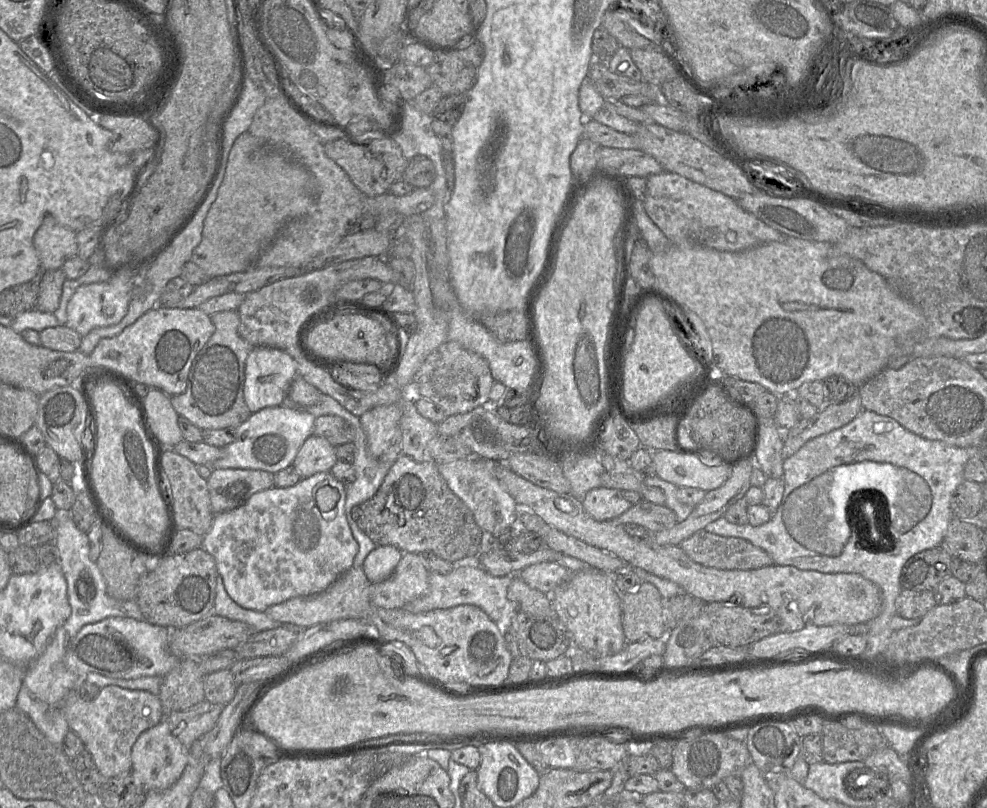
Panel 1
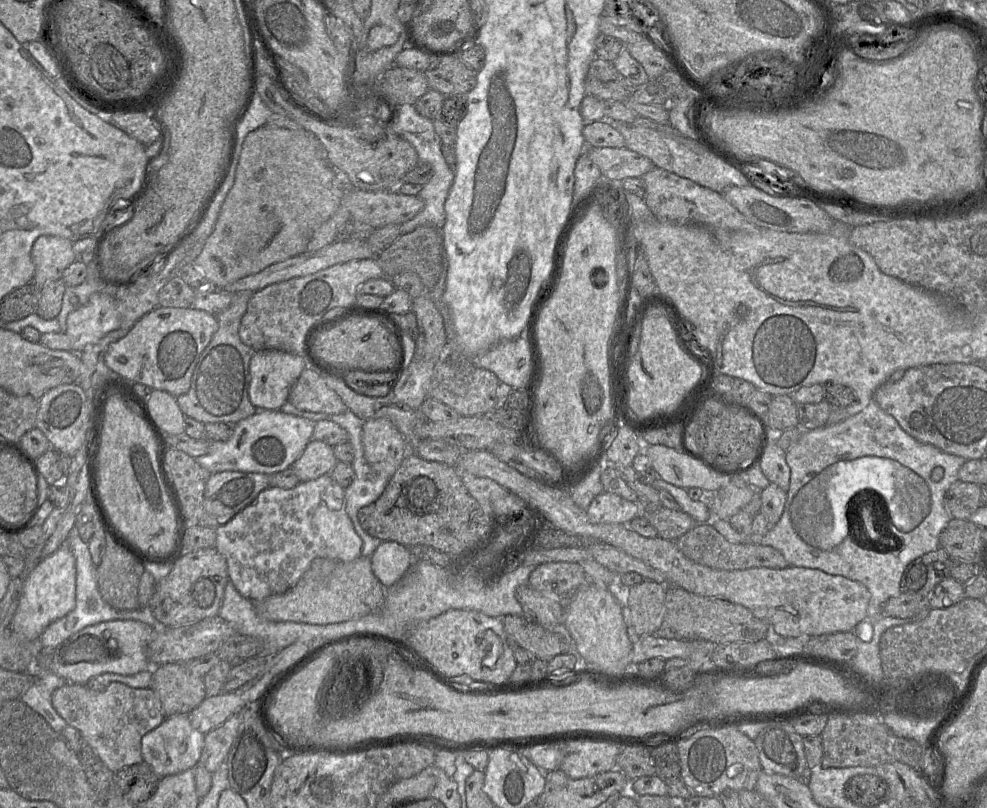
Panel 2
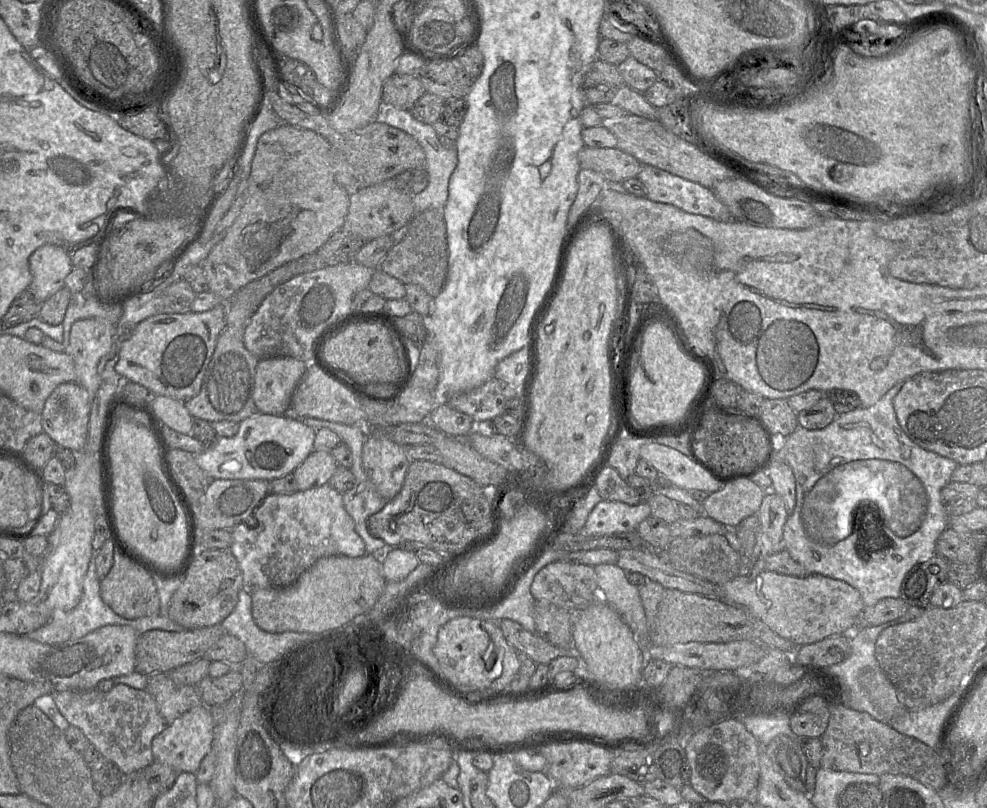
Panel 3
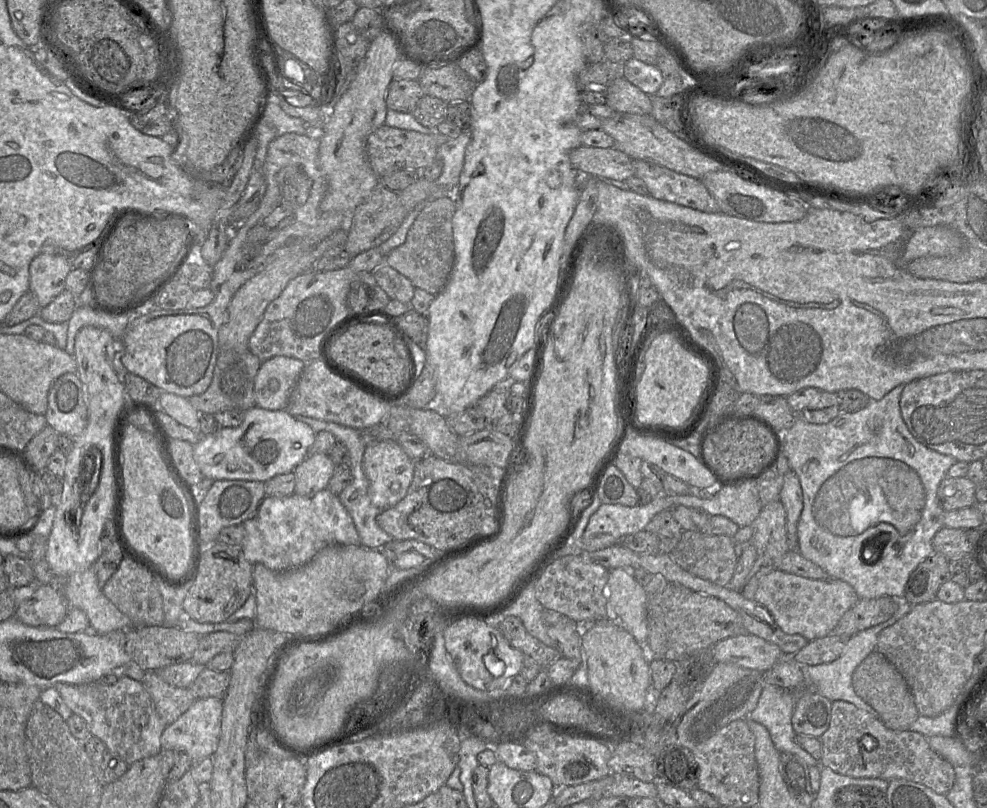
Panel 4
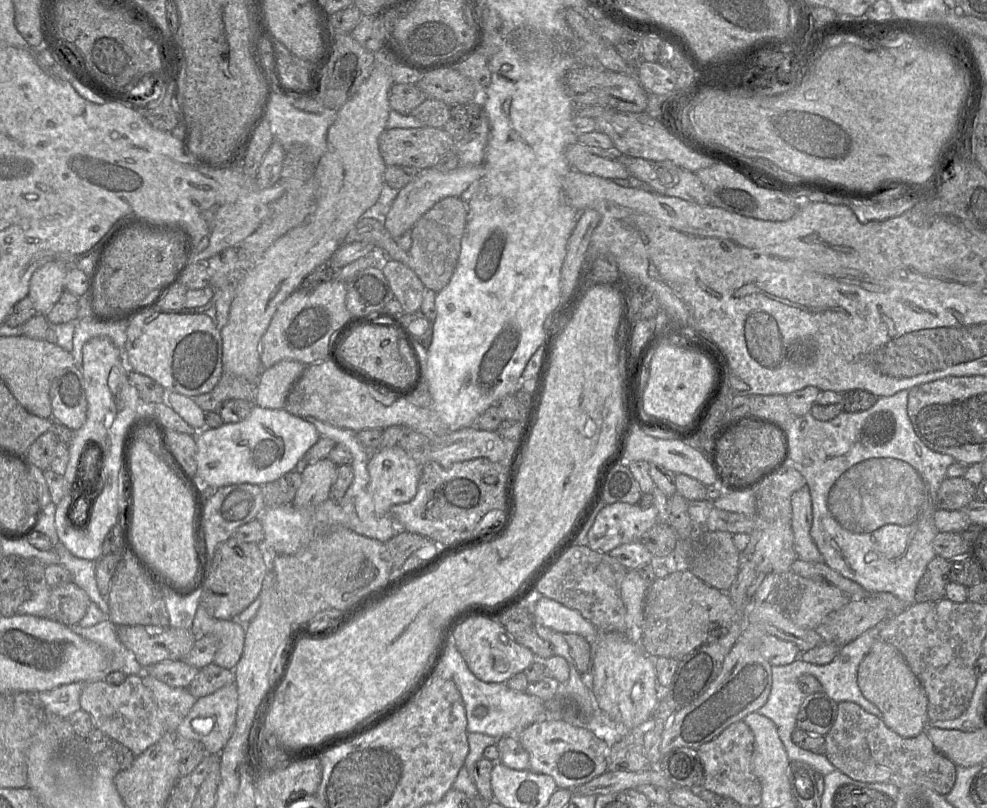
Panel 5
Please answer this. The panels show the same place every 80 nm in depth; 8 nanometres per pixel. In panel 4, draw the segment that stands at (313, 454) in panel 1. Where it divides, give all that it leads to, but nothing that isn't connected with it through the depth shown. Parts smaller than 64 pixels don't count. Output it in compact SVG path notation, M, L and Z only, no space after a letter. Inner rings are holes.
M328 454L307 456L292 472L295 476L294 494L312 497L327 489L336 465Z

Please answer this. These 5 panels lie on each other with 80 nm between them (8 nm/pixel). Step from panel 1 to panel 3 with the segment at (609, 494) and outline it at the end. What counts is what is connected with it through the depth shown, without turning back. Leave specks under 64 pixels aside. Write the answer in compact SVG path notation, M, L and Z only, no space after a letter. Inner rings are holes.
M601 500L591 511L584 528L579 532L586 536L604 536L621 532L636 531L639 524L651 515L647 502L628 505L623 502Z

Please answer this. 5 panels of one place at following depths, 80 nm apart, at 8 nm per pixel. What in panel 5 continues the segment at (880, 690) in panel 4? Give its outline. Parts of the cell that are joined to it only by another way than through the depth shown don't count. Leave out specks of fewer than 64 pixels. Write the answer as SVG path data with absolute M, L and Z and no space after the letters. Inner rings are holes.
M875 641L861 661L857 683L864 697L883 714L886 726L903 738L913 738L928 726L928 699L918 680L901 653L891 644Z

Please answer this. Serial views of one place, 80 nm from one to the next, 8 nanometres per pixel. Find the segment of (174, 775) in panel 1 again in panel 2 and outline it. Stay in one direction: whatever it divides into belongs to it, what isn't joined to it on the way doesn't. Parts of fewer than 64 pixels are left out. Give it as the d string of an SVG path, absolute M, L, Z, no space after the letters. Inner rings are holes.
M181 713L166 717L158 727L142 737L141 755L143 762L163 778L194 768L200 760L204 743L205 734L192 727L188 713Z

